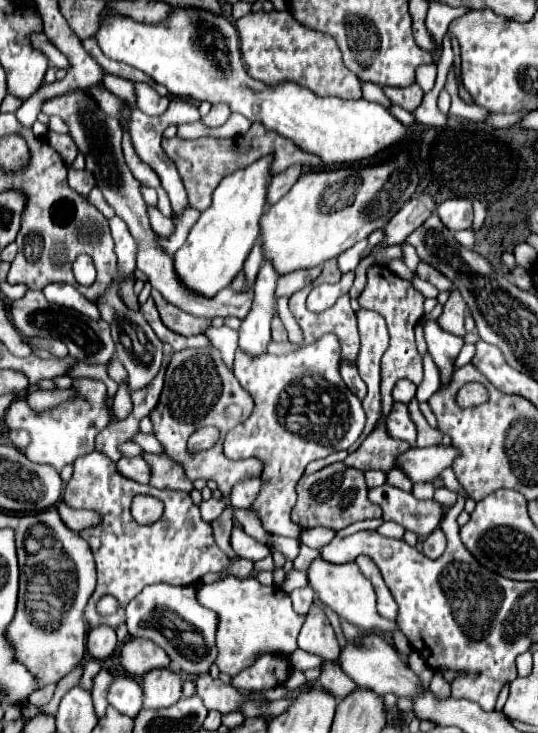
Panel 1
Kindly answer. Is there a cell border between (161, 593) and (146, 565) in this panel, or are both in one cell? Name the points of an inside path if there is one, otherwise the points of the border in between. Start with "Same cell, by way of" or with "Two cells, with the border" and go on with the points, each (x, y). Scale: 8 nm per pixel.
Two cells, with the border (125, 623), (126, 606), (128, 606), (128, 604), (146, 586), (159, 583), (166, 583), (176, 586), (197, 586)

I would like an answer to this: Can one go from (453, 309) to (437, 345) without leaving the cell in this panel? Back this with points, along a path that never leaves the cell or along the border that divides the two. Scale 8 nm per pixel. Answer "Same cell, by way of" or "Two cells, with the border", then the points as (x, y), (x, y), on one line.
Two cells, with the border (437, 320), (438, 324), (440, 325), (440, 328), (444, 330), (445, 333), (450, 333), (454, 336), (457, 336), (458, 338), (466, 339)

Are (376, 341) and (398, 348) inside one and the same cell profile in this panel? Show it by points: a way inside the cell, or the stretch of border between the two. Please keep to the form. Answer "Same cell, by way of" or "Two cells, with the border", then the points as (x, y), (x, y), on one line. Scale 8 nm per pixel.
Two cells, with the border (361, 309), (378, 312), (386, 321), (389, 332), (389, 344), (382, 356), (380, 366), (382, 420)

